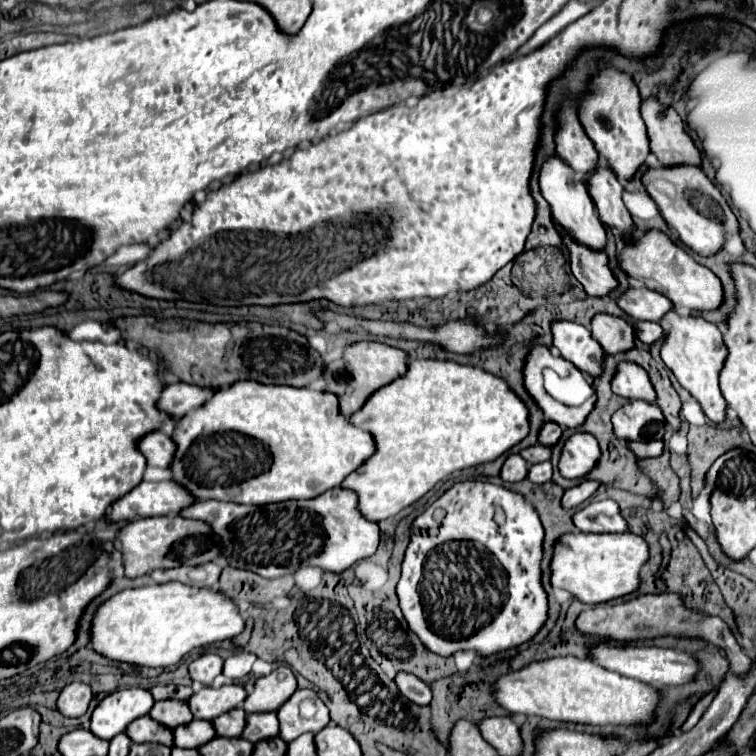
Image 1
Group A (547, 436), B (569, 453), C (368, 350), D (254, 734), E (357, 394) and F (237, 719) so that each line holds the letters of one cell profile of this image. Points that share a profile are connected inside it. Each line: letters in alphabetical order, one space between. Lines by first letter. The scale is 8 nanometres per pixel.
A
B
C E
D
F

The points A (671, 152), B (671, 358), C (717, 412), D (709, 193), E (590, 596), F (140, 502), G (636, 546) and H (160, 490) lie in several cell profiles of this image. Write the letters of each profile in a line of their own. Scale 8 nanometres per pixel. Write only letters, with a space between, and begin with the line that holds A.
A
B C
D
E G
F H

